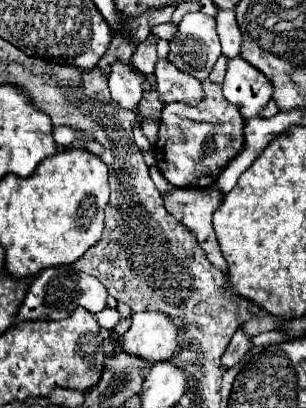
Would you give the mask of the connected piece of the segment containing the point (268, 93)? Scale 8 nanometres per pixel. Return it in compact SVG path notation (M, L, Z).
M242 57L230 59L222 89L224 97L238 107L244 119L258 117L274 95L274 85L270 79L266 79L262 71L252 67Z

